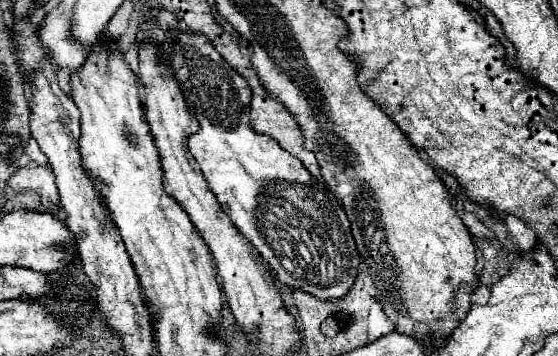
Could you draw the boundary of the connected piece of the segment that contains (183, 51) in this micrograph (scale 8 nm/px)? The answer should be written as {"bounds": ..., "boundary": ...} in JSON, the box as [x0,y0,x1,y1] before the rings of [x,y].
{"bounds":[160,29,360,299],"boundary":[[[174,29],[168,31],[166,41],[160,45],[170,59],[174,73],[178,75],[176,79],[180,83],[190,111],[200,121],[200,131],[190,135],[188,149],[198,161],[210,191],[216,195],[222,211],[226,211],[232,225],[254,245],[264,263],[268,263],[274,269],[276,277],[284,285],[308,291],[316,299],[342,299],[342,295],[346,295],[346,291],[350,291],[350,287],[354,285],[360,265],[356,243],[350,233],[350,221],[344,213],[344,207],[326,189],[324,183],[314,179],[306,171],[306,167],[302,167],[300,159],[288,155],[288,151],[274,143],[274,139],[252,131],[250,87],[246,85],[246,79],[242,79],[232,67],[228,67],[228,63],[216,53],[216,49],[208,43],[204,35]]]}

